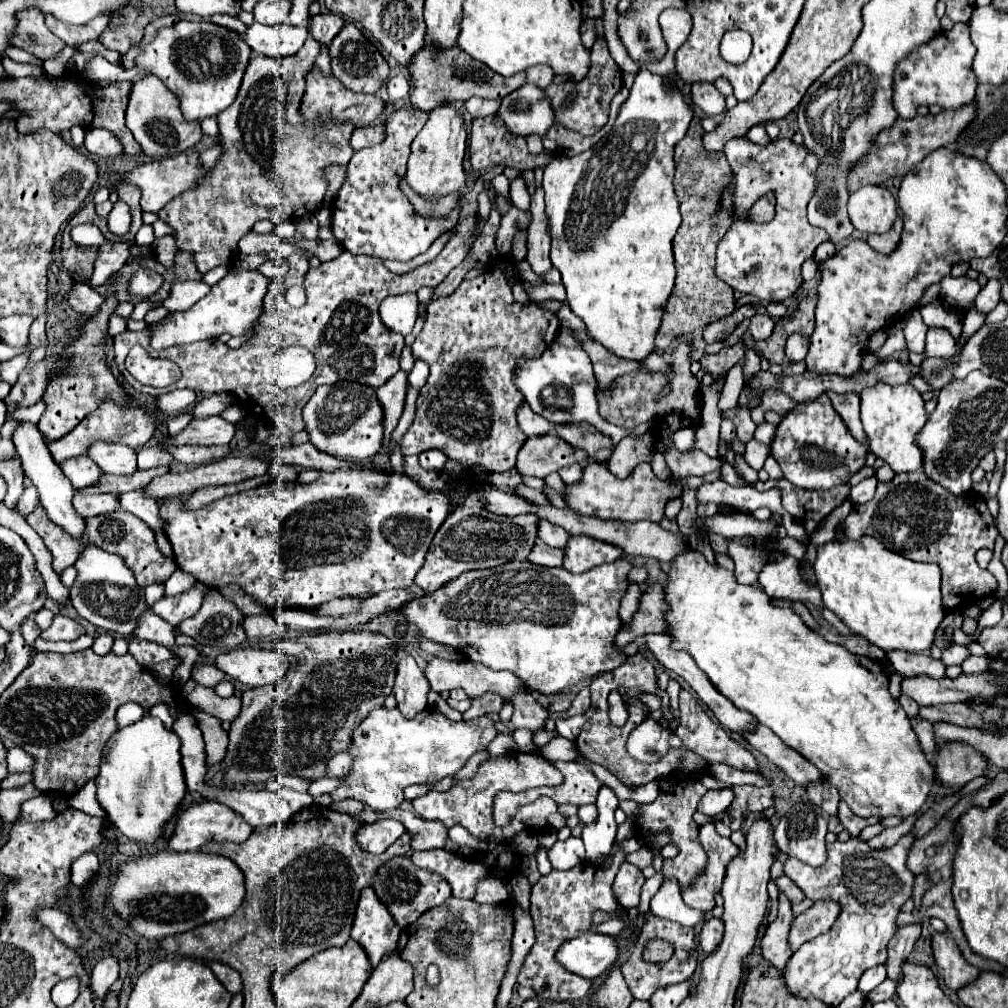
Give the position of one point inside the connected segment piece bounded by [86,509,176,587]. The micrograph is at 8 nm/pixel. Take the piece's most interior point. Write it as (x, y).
(120, 532)

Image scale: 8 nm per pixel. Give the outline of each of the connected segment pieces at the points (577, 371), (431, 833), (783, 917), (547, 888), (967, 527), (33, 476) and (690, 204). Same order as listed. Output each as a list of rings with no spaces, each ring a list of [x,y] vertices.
[[[552,343],[540,357],[518,359],[514,371],[514,387],[524,395],[532,411],[542,415],[552,425],[590,421],[598,431],[608,435],[615,446],[630,435],[630,431],[624,431],[622,427],[614,427],[612,423],[604,421],[598,415],[598,401],[596,401],[598,383],[592,371],[592,363],[584,353],[584,349],[580,347],[564,347]]]
[[[402,809],[382,811],[380,817],[392,817],[392,819],[400,821],[406,827],[406,831],[412,835],[414,851],[428,851],[428,849],[444,847],[444,841],[448,837],[448,829],[444,827],[444,823],[420,819],[410,811],[402,811]]]
[[[780,893],[778,919],[768,925],[764,937],[760,939],[762,957],[764,957],[766,961],[770,961],[770,963],[780,971],[780,977],[784,977],[784,967],[786,967],[788,959],[792,957],[792,949],[790,949],[790,943],[788,943],[788,933],[790,933],[792,921],[794,921],[792,905],[790,905],[790,901]]]
[[[616,851],[610,869],[602,869],[600,865],[592,865],[592,863],[576,865],[568,871],[552,869],[550,875],[541,877],[532,887],[530,901],[536,943],[530,949],[530,957],[524,959],[524,965],[518,973],[518,985],[532,987],[538,993],[540,1001],[574,1001],[574,997],[584,997],[590,991],[590,981],[562,969],[556,963],[554,953],[564,941],[588,931],[588,927],[592,925],[592,913],[596,909],[602,911],[620,909],[612,893],[612,883],[620,863],[624,863],[624,857],[626,857],[624,851]]]
[[[922,471],[916,473],[898,473],[890,483],[878,483],[876,495],[864,507],[854,507],[852,513],[846,517],[842,527],[844,539],[858,540],[864,535],[878,539],[886,549],[900,553],[912,561],[928,561],[936,563],[942,569],[942,597],[946,609],[966,609],[980,599],[992,595],[996,591],[996,579],[988,569],[982,569],[976,563],[976,553],[980,549],[994,549],[998,531],[994,527],[994,517],[990,515],[982,495],[952,495],[944,487],[926,479]]]
[[[20,421],[18,427],[14,429],[12,433],[12,441],[14,441],[14,447],[16,447],[16,453],[22,461],[22,469],[24,469],[24,475],[34,483],[34,487],[38,489],[40,493],[40,501],[46,509],[46,515],[56,523],[60,525],[68,535],[80,539],[84,537],[84,529],[86,529],[86,519],[82,515],[76,513],[76,509],[72,507],[72,495],[74,495],[74,487],[70,485],[70,481],[62,475],[60,467],[54,463],[50,451],[48,451],[48,441],[44,439],[42,431],[38,431],[38,427],[30,421]]]
[[[694,117],[686,131],[686,137],[674,147],[674,191],[680,203],[682,223],[674,235],[674,259],[678,269],[676,285],[668,299],[664,319],[656,335],[656,347],[660,351],[668,351],[676,337],[690,335],[694,329],[704,327],[736,309],[732,287],[714,275],[716,245],[734,219],[734,179],[724,153],[704,151],[702,135],[704,131],[700,127],[700,119]]]

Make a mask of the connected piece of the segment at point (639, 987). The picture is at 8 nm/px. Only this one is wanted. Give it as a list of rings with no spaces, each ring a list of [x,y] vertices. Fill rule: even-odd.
[[[650,911],[644,915],[644,925],[642,925],[642,933],[638,937],[638,943],[632,951],[632,955],[628,957],[628,961],[622,965],[622,975],[634,995],[634,999],[644,999],[648,1001],[654,991],[658,987],[664,987],[664,985],[672,985],[672,983],[680,983],[688,977],[692,977],[692,973],[696,971],[696,965],[698,965],[698,945],[696,945],[696,939],[694,939],[694,929],[690,927],[682,927],[674,921],[668,921],[668,919],[660,919],[656,915],[652,915]],[[652,937],[662,937],[666,941],[670,941],[674,945],[674,957],[666,963],[660,963],[660,965],[652,965],[652,963],[644,963],[642,961],[642,951],[644,951],[644,945],[648,943],[648,939]]]

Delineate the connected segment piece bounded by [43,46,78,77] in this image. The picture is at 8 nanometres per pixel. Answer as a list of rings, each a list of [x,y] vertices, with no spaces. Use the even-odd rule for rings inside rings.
[[[66,46],[57,56],[44,61],[43,68],[49,77],[60,77],[64,73],[65,65],[69,59],[77,54],[74,47]]]

